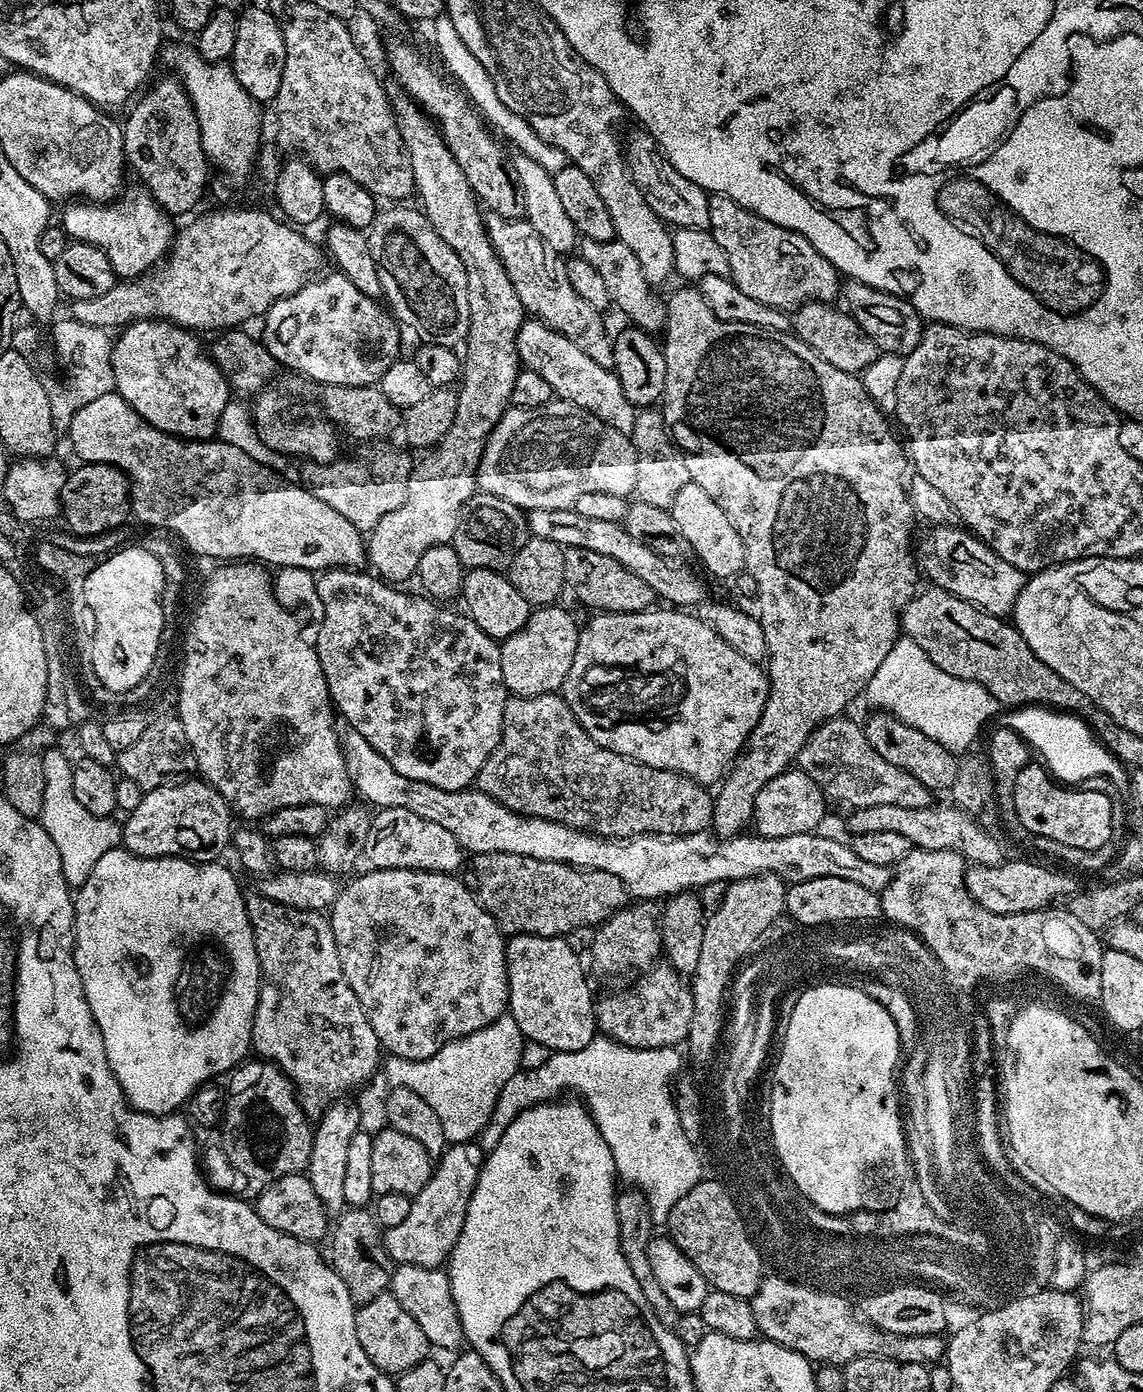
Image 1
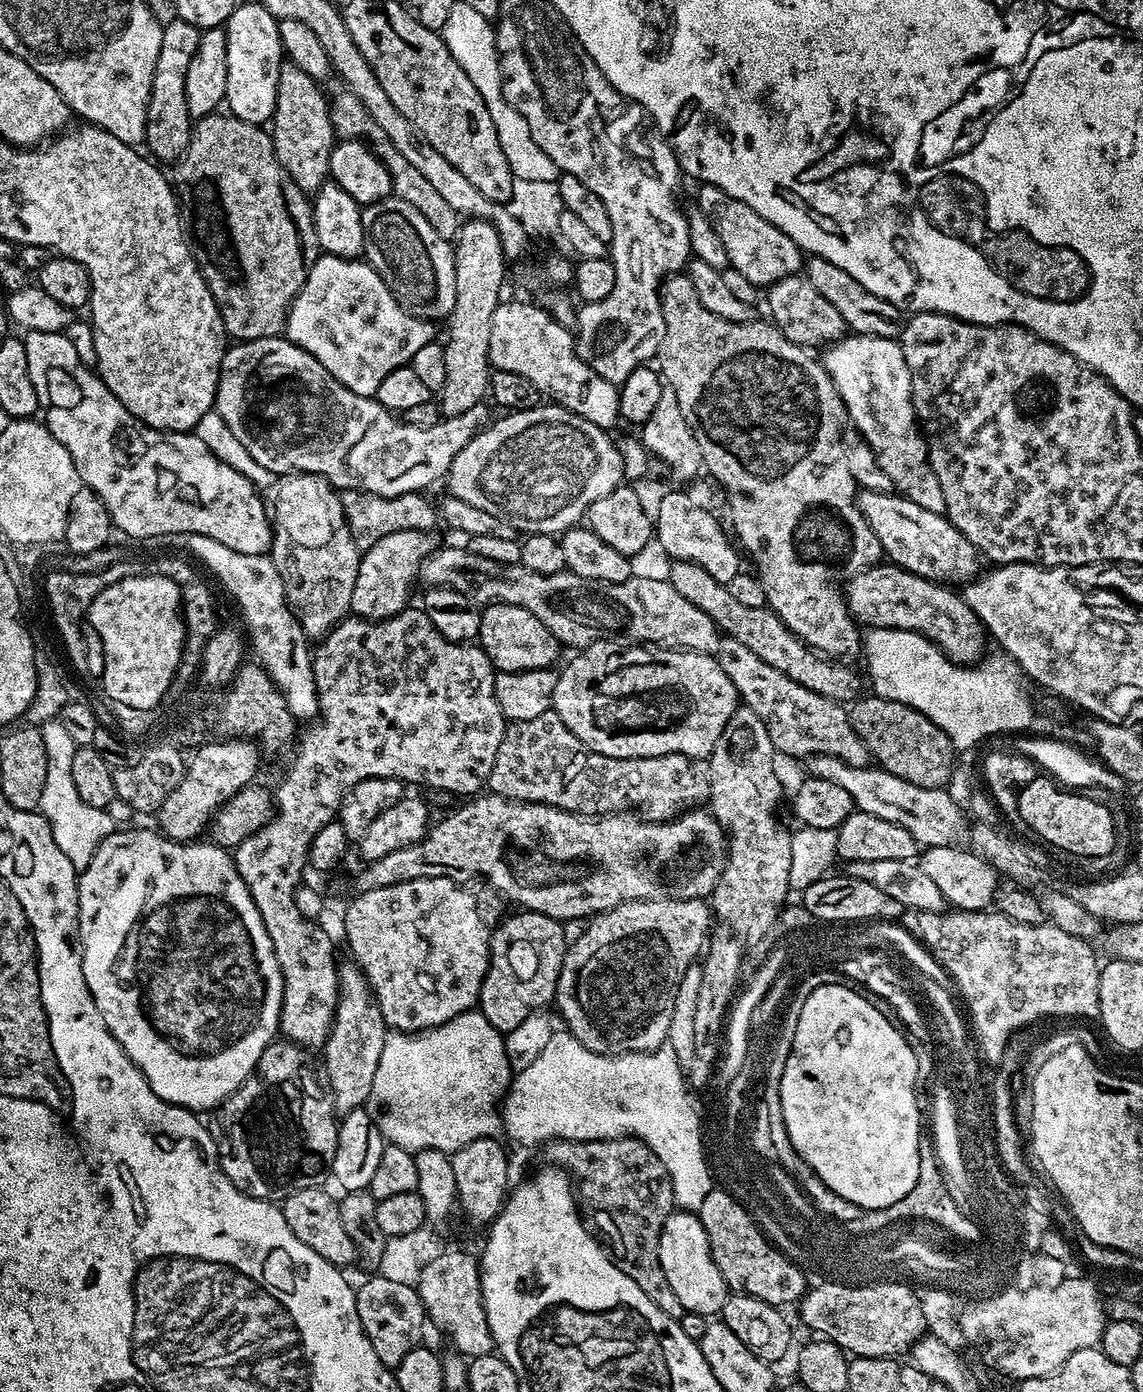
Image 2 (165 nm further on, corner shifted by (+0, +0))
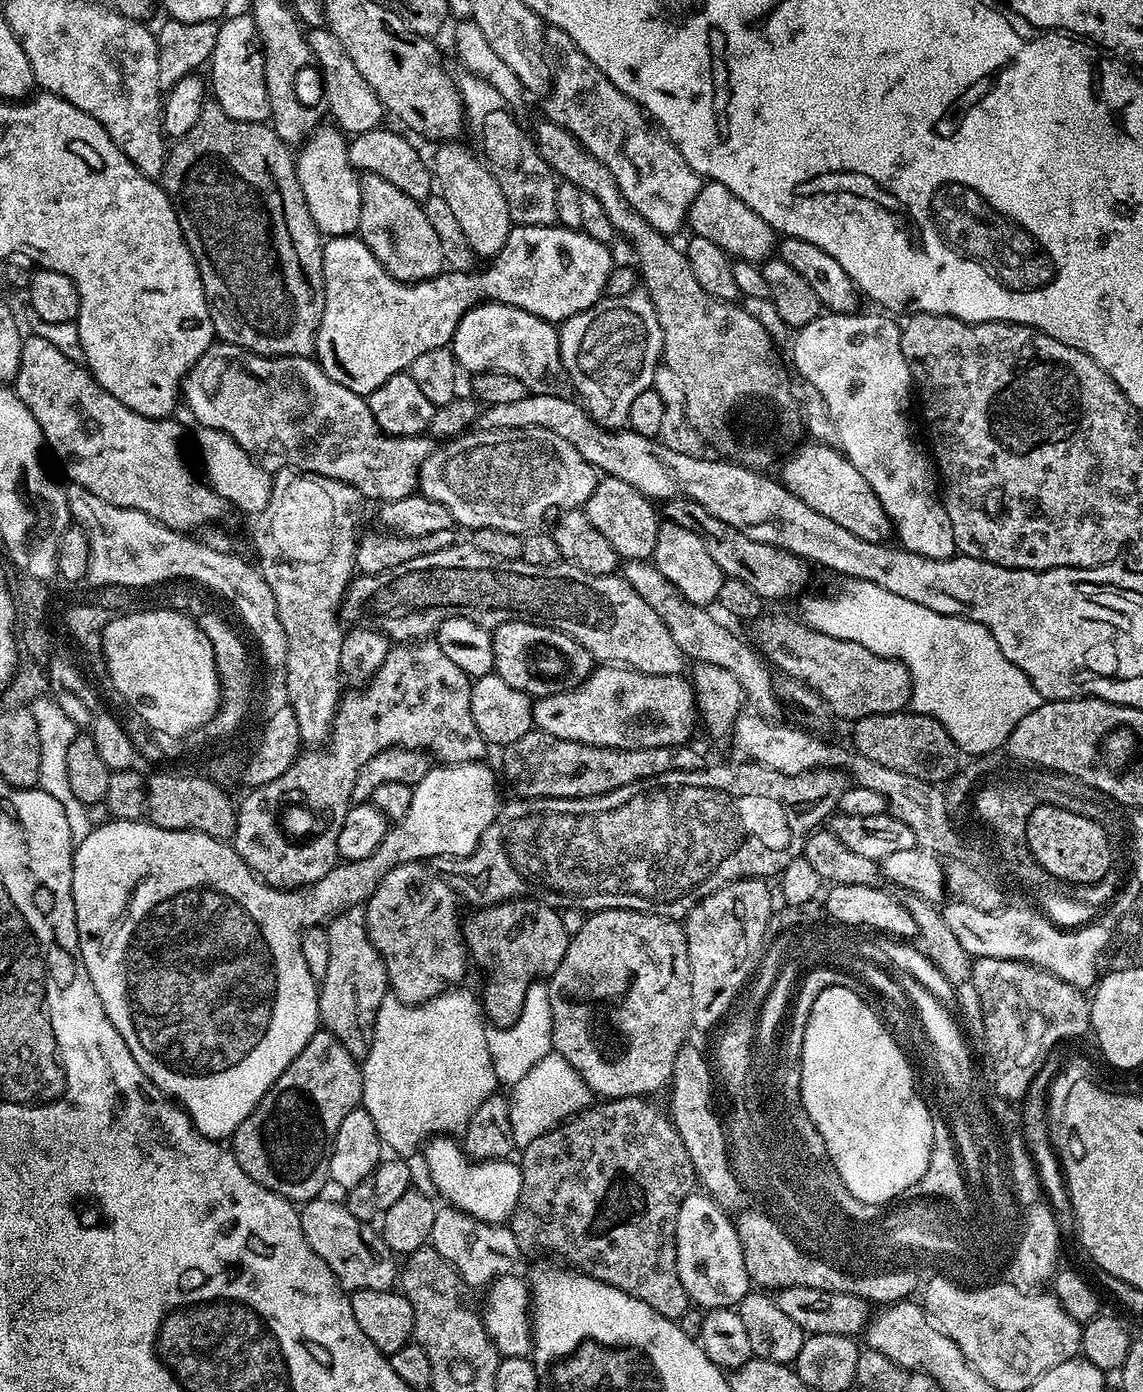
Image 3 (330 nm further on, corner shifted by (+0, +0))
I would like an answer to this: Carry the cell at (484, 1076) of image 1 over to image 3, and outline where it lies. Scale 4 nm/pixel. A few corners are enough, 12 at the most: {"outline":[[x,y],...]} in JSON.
{"outline":[[384,997],[362,1106],[393,1153],[497,1091],[481,1001]]}

